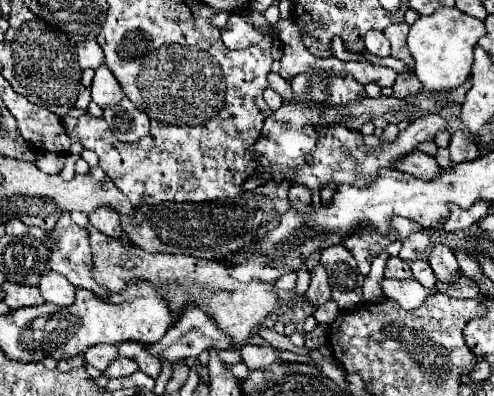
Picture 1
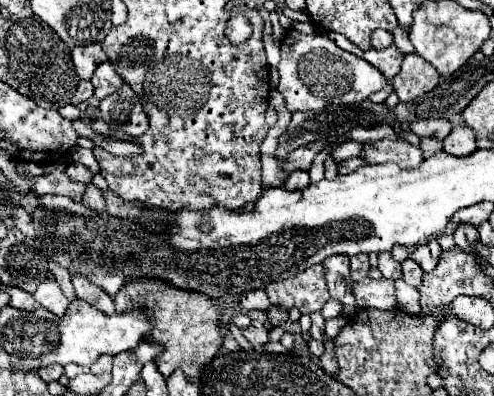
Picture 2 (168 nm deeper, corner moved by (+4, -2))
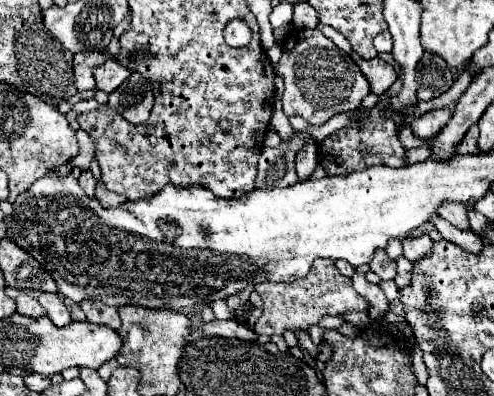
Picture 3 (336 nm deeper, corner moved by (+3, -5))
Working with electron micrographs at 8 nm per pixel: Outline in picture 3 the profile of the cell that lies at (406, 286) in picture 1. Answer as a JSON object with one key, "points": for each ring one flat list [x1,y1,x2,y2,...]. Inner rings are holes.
{"points":[[317,258,305,278,299,278,297,282,263,282,257,284,257,294,263,300,263,314,255,322,253,330,257,334,273,336,279,334,283,336,285,330,291,330,299,334,301,330,309,332,311,326,319,324,323,316,339,316,349,310,367,310,369,304,355,292,351,286,351,278,339,274,337,266,333,260]]}

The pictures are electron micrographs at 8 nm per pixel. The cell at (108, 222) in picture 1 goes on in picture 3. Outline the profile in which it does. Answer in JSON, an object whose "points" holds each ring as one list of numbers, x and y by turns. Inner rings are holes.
{"points":[[83,170,81,176,79,176,79,186,85,190,87,196,93,196,95,194,95,178,89,170]]}

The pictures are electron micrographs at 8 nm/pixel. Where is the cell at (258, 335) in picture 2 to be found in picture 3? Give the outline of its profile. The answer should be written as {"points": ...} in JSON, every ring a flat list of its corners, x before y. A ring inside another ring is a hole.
{"points":[[231,318,231,320,213,320,213,322,205,322,203,324,203,334,211,336,227,336,227,338,239,338,239,340,255,340,257,334,243,322]]}

